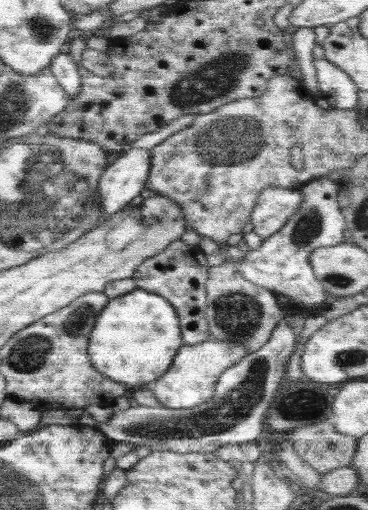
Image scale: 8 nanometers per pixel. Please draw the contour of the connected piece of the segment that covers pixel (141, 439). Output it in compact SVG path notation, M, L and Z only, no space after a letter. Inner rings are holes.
M280 319L270 340L256 352L248 354L230 366L221 376L214 387L214 397L194 409L170 409L167 407L141 406L114 412L106 422L98 422L100 432L103 432L112 442L129 442L132 446L150 446L152 451L174 451L179 453L212 452L224 445L233 445L261 440L266 432L265 420L273 403L276 401L276 390L280 382L287 380L287 367L295 352L298 337L294 335L292 327L286 319Z

